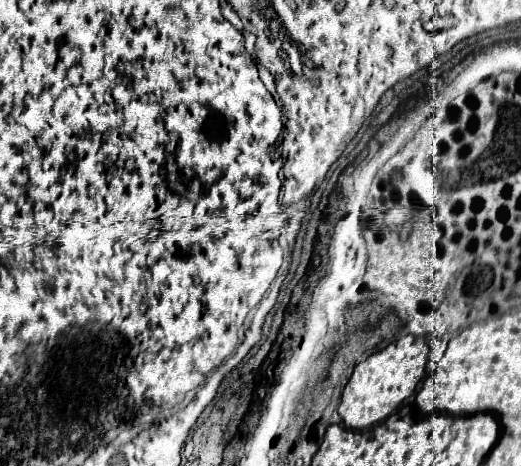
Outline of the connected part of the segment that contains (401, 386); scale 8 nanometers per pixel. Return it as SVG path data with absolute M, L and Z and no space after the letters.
M406 335L398 343L390 343L380 353L370 355L366 361L358 363L342 391L342 399L338 405L338 413L344 425L350 429L366 429L382 423L406 397L416 391L420 379L426 377L428 353L428 337Z

